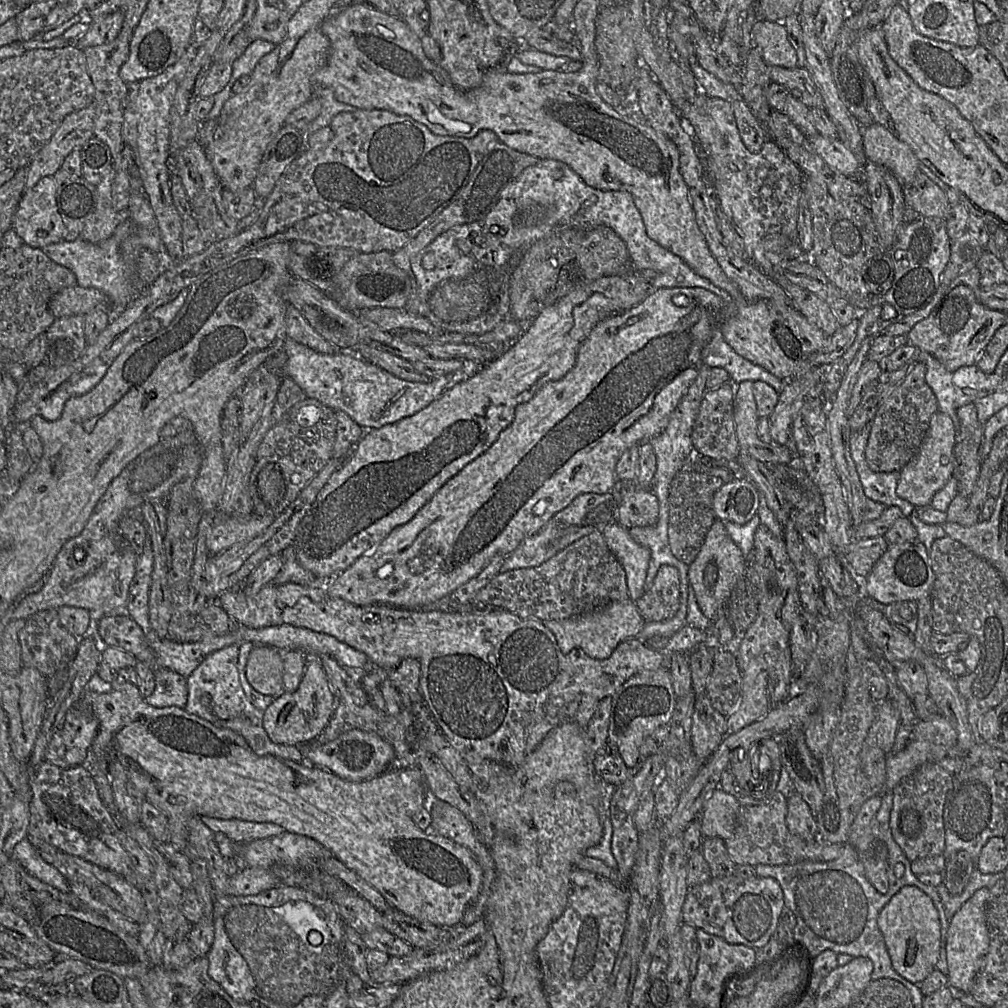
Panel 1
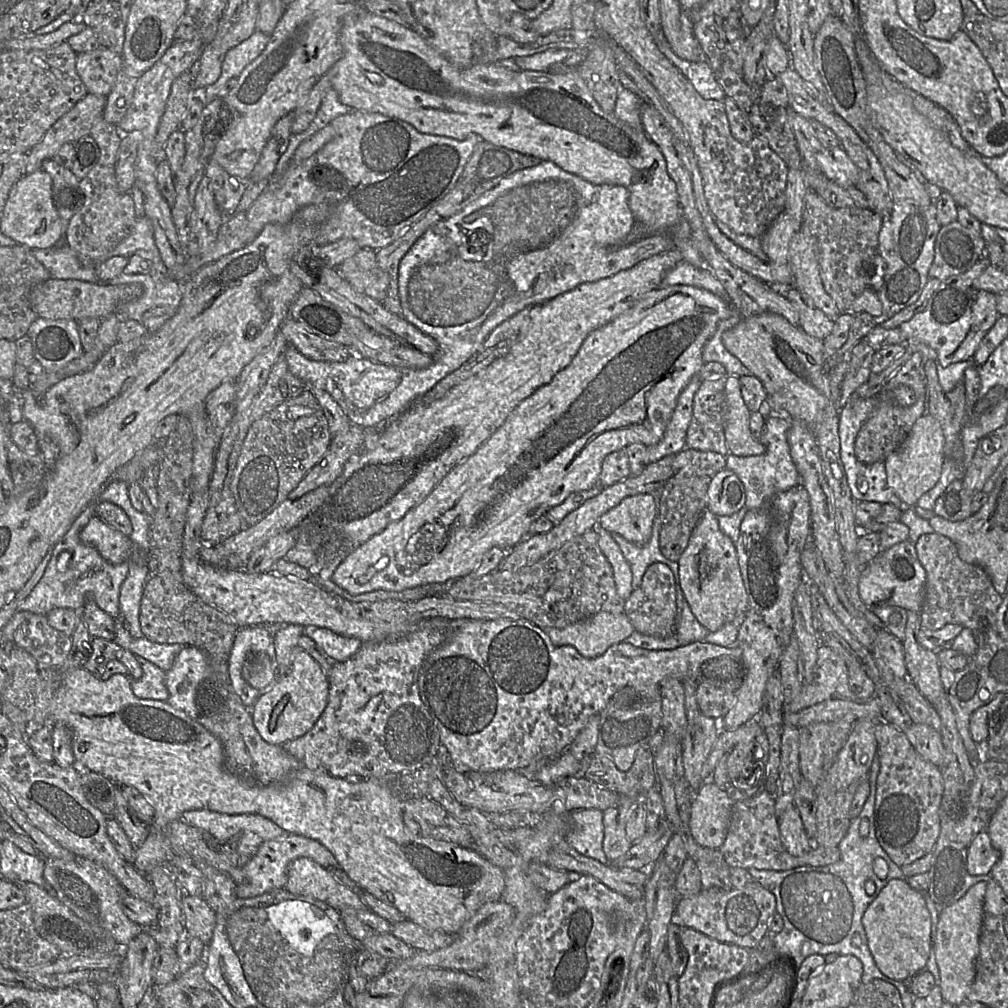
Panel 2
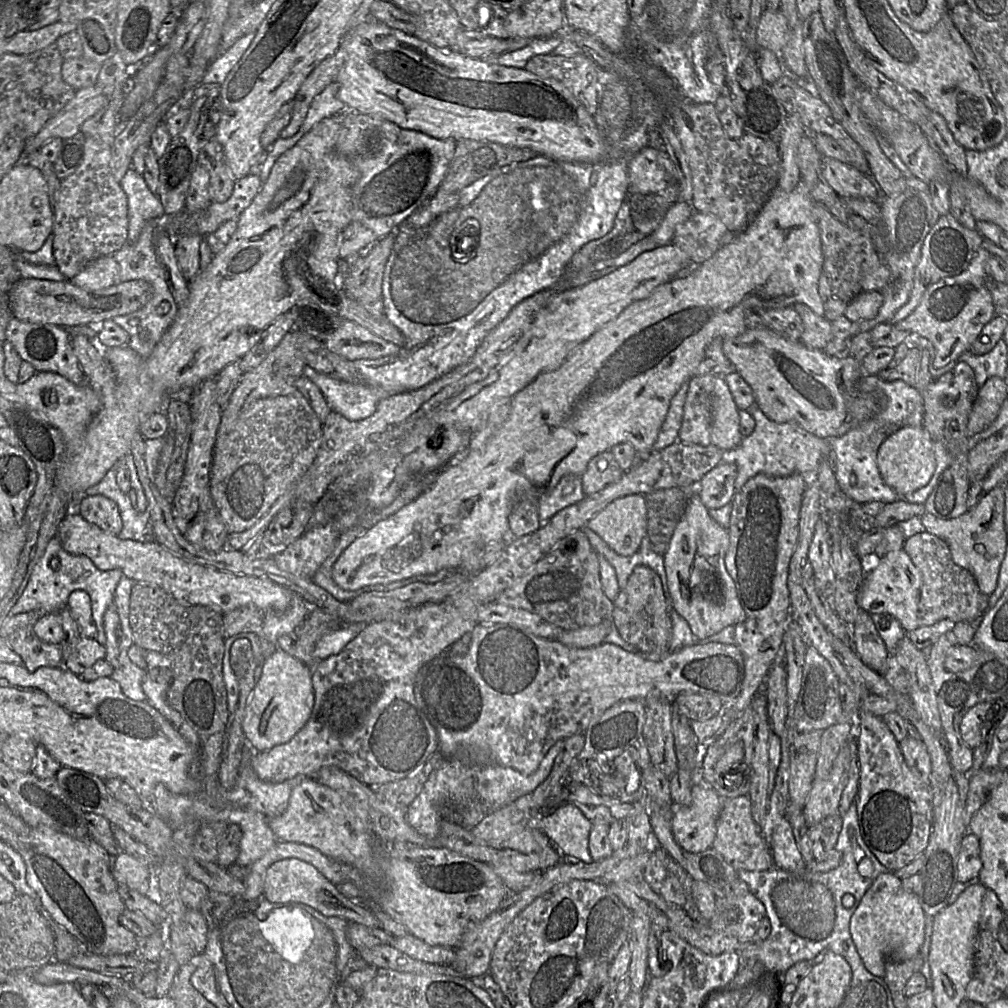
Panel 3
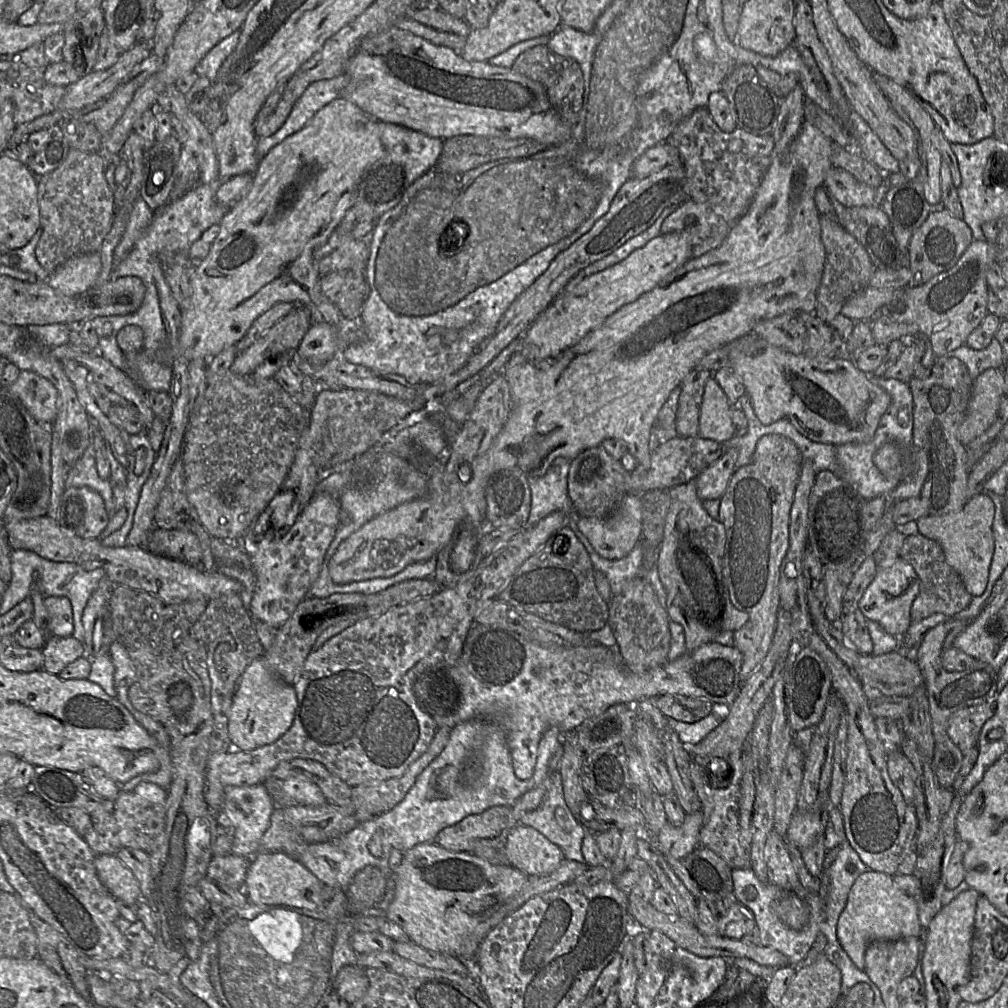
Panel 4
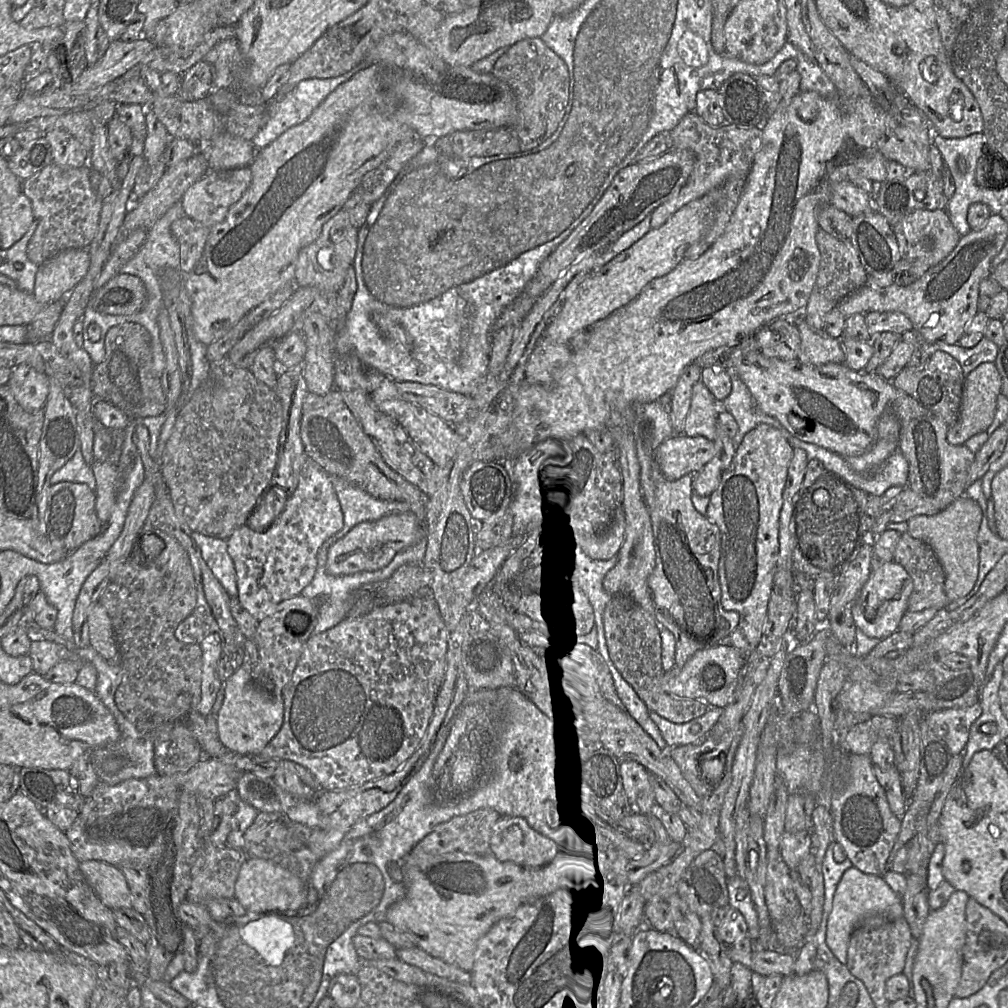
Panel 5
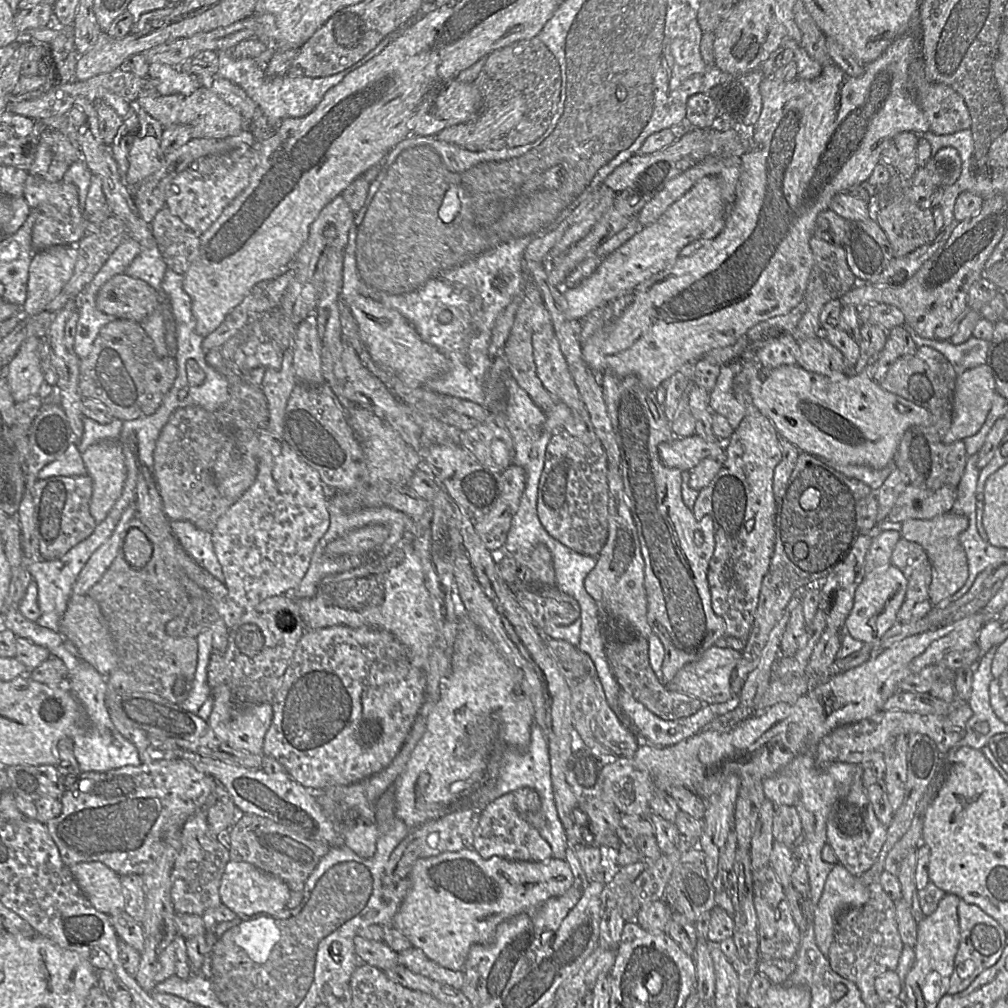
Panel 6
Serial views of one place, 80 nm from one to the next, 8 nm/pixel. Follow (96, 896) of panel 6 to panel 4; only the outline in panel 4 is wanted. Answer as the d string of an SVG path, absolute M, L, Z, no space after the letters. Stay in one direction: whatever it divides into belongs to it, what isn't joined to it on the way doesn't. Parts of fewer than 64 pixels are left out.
M99 855L94 864L100 881L119 902L133 904L139 900L139 882L117 855Z

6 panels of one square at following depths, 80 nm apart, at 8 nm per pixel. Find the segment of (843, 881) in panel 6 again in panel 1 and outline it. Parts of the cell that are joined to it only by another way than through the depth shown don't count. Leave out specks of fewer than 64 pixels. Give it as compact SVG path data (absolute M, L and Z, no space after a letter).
M904 886L882 908L877 924L895 971L920 984L935 969L941 950L941 925L932 899L917 887Z

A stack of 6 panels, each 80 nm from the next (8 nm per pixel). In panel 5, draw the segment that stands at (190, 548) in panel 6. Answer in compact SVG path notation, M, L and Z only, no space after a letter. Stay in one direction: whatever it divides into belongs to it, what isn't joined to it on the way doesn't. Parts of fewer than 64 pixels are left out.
M196 532L191 534L191 538L214 576L228 594L235 598L237 595L236 571L234 562L228 553L227 542Z

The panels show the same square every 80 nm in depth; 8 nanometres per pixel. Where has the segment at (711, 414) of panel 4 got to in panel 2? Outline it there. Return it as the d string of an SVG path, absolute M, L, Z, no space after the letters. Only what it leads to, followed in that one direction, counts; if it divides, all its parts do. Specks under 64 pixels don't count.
M727 375L724 380L724 433L729 452L742 457L765 453L766 447L750 431L751 411L743 400L739 377Z

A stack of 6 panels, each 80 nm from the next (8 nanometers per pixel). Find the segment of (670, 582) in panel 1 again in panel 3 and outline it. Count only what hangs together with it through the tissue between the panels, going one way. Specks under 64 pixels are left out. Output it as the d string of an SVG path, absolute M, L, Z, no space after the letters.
M638 566L613 601L611 623L621 638L635 650L651 658L660 659L670 652L672 620L670 608L660 576L652 569Z

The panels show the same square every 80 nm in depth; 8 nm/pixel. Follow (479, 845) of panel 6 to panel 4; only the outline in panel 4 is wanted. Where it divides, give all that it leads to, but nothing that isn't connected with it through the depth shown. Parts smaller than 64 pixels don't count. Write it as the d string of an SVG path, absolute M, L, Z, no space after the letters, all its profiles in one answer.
M517 825L511 830L503 850L510 865L528 875L550 873L566 860L557 845L525 825Z

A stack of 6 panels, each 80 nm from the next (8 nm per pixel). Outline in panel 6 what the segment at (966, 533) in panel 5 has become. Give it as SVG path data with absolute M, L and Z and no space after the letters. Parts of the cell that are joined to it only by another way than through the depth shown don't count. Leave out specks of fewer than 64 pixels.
M952 511L932 519L908 519L902 522L901 537L923 547L932 566L932 581L929 587L929 601L936 606L949 599L961 589L968 579L968 562L960 543L960 535L969 527L968 517Z

